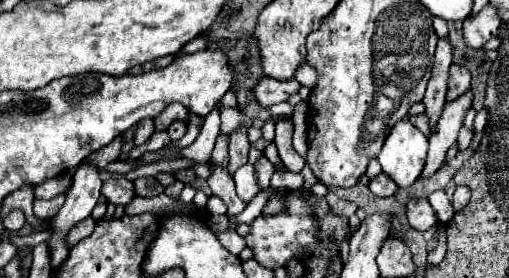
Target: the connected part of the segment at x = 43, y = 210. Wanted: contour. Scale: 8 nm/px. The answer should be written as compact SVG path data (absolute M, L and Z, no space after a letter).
M38 199L38 201L34 201L34 215L38 219L46 219L48 221L48 219L52 219L58 213L60 205L62 205L60 199L50 199L50 201Z

